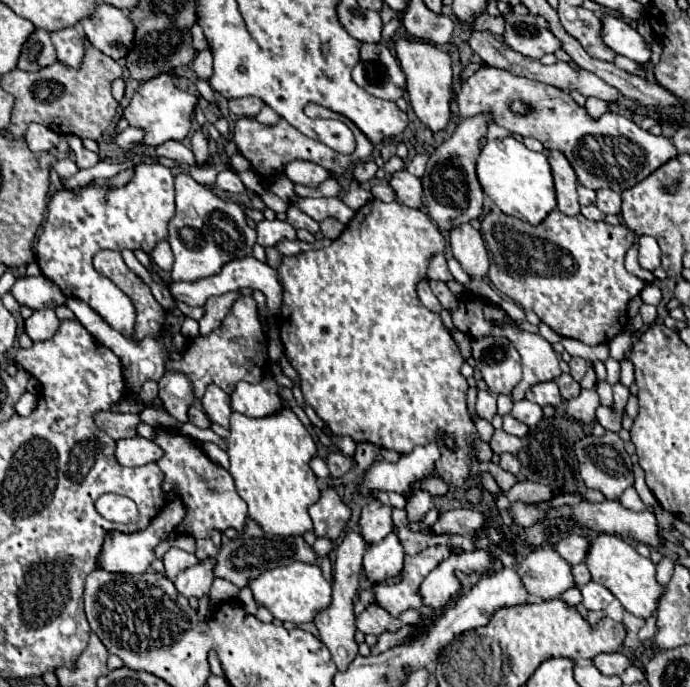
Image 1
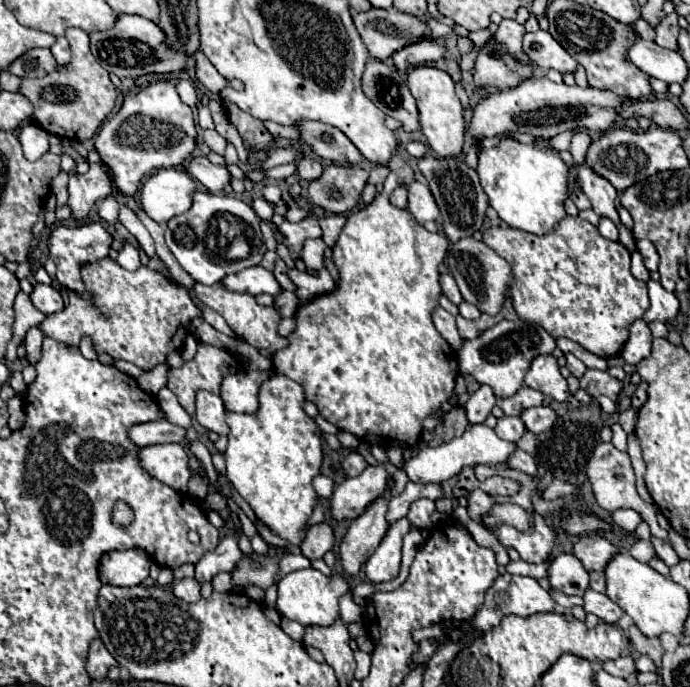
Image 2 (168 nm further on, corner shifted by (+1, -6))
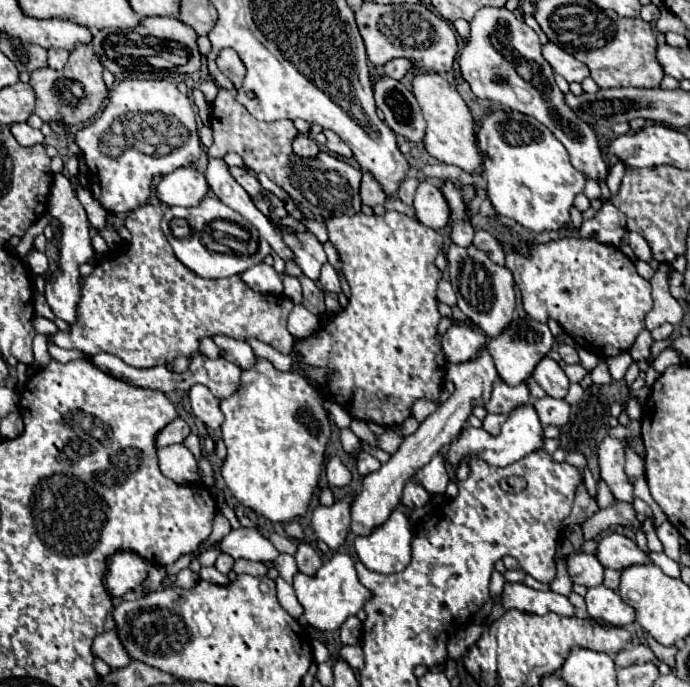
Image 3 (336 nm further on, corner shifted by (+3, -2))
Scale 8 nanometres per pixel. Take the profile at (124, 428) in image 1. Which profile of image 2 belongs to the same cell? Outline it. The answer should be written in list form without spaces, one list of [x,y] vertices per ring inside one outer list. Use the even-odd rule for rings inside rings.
[[[166,419],[160,421],[146,421],[146,423],[136,423],[128,429],[128,437],[134,445],[144,447],[144,445],[156,445],[156,443],[180,443],[186,435],[184,427],[172,425]]]

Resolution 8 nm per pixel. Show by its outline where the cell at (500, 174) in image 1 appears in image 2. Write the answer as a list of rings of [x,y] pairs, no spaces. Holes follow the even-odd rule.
[[[504,139],[500,145],[480,153],[476,171],[482,189],[490,199],[490,207],[510,227],[534,235],[546,235],[562,217],[566,217],[564,199],[568,197],[568,167],[556,151],[548,153],[534,145]]]

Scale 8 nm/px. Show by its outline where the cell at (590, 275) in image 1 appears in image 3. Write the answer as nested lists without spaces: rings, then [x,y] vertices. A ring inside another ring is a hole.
[[[560,239],[536,245],[530,259],[510,249],[506,253],[506,267],[520,287],[524,311],[532,319],[542,323],[546,323],[548,319],[556,319],[582,349],[588,349],[598,357],[614,357],[628,351],[638,333],[644,329],[646,313],[652,309],[650,283],[636,273],[634,263],[620,249],[612,245],[602,245],[594,239]]]

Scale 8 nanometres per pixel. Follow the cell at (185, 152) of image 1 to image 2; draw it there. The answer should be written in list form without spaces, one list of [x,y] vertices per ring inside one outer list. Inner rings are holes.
[[[192,157],[190,161],[186,161],[186,173],[198,179],[210,193],[220,193],[224,185],[230,181],[228,169],[224,165],[212,165],[206,157]]]

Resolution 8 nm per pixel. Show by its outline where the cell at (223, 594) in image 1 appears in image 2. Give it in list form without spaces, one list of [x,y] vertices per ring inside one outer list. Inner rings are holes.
[[[218,573],[214,579],[212,579],[212,587],[216,593],[228,593],[232,589],[232,583],[230,583],[230,573]]]

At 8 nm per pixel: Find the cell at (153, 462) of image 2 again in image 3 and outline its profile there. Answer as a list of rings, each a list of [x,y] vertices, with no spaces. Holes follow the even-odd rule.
[[[170,445],[170,447],[158,447],[158,463],[162,473],[182,485],[198,485],[200,473],[196,465],[196,457],[192,451],[184,445]]]

